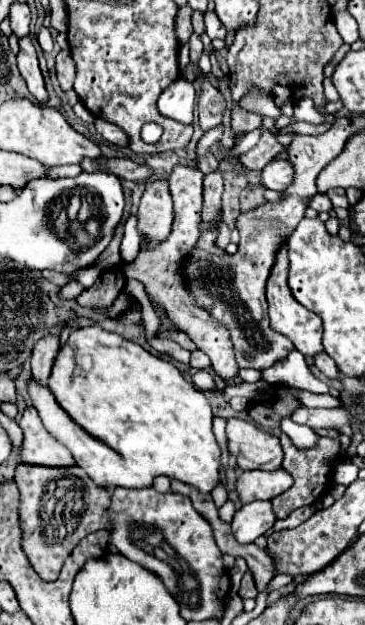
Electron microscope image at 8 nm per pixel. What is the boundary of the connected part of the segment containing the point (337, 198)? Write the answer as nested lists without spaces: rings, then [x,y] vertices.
[[[334,188],[327,192],[327,196],[331,200],[333,207],[347,208],[349,207],[346,190],[342,188]]]

